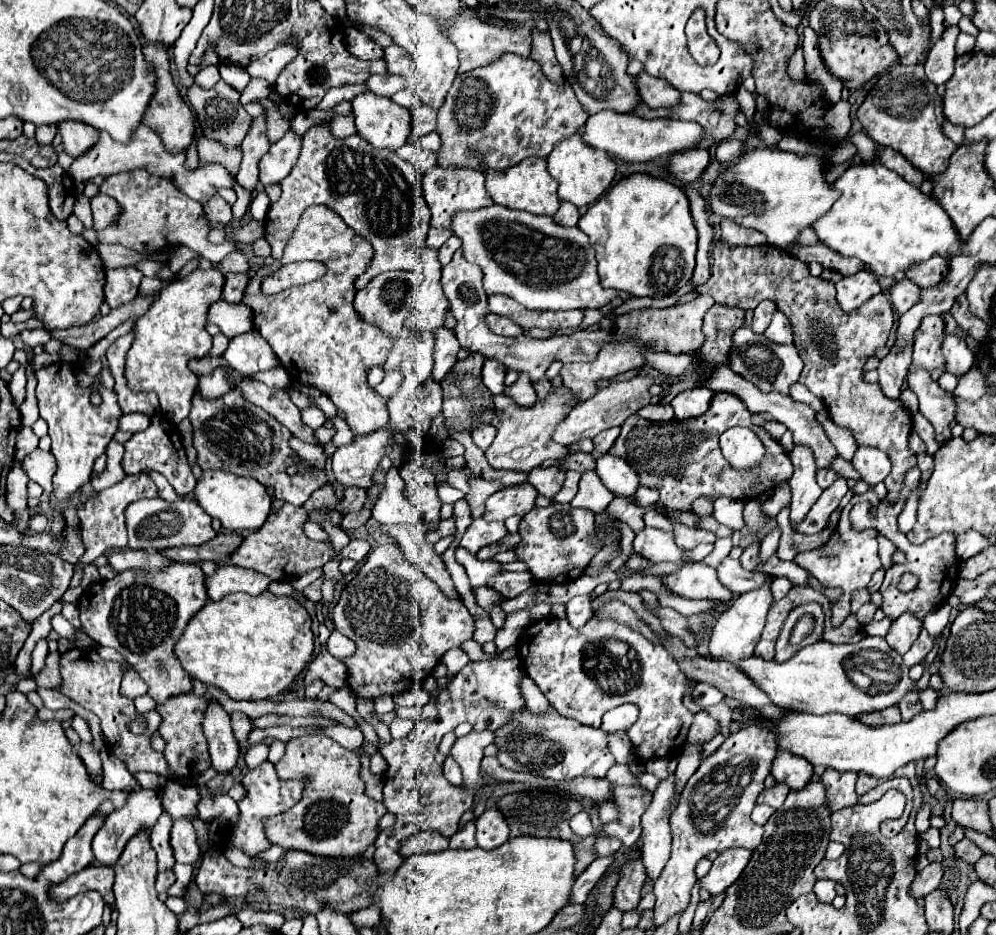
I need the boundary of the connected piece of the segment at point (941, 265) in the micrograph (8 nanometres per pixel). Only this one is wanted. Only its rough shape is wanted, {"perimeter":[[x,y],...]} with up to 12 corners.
{"perimeter":[[935,256],[909,270],[921,288],[947,278],[949,262]]}

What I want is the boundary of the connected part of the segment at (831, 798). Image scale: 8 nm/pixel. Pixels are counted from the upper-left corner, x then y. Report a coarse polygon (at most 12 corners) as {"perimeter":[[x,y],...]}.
{"perimeter":[[825,770],[827,808],[857,804],[855,772]]}

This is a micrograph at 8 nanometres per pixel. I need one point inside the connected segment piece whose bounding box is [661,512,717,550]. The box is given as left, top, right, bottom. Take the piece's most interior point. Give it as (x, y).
(686, 538)

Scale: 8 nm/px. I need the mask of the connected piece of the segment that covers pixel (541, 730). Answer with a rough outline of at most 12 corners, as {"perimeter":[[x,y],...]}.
{"perimeter":[[529,710],[497,730],[499,762],[553,780],[605,776],[607,732]]}

